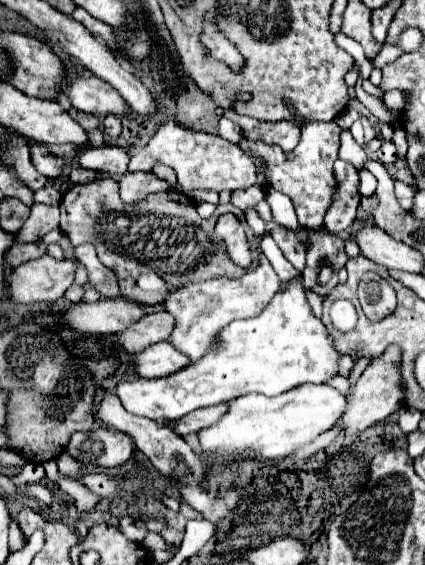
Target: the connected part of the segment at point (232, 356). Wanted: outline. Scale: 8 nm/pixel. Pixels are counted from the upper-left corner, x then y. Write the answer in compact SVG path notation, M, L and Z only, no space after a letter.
M266 233L262 241L262 253L286 287L272 297L258 317L232 321L224 327L214 349L182 371L162 379L134 379L118 383L116 395L126 411L152 421L172 423L194 409L228 403L244 393L262 393L272 397L302 383L326 383L340 375L338 361L342 353L336 351L328 329L312 313L306 291L302 283L296 281L300 273L282 255L270 233Z

